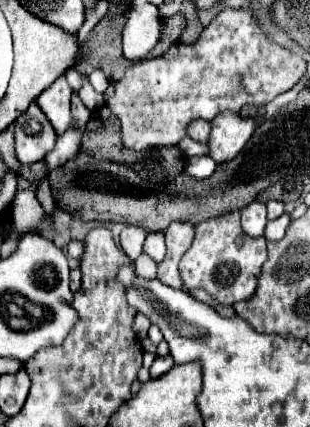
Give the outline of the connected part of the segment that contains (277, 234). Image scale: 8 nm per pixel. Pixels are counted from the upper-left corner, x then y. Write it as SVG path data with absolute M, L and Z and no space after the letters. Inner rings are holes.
M282 215L276 221L268 221L266 225L266 239L268 241L280 241L284 237L284 231L290 223L290 215Z

